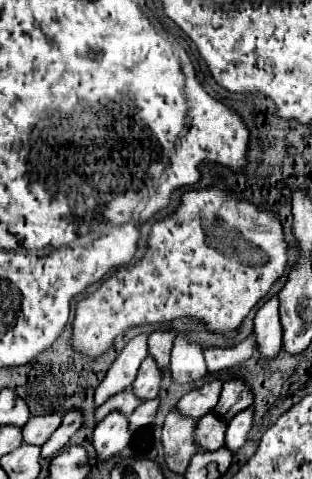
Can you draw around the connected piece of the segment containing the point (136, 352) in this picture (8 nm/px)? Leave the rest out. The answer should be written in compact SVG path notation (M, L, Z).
M145 333L133 337L125 349L119 353L119 357L113 361L111 369L107 371L101 385L95 389L95 405L101 405L107 401L107 397L115 395L115 391L129 387L135 381L135 375L139 371L141 361L147 357L147 337Z

